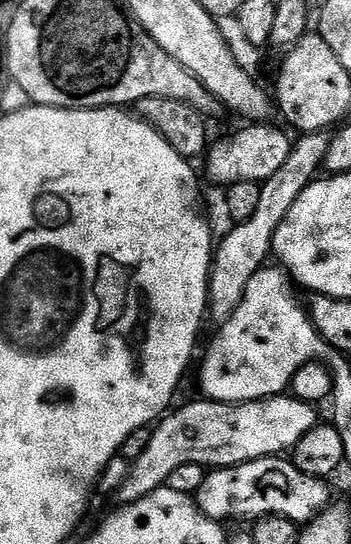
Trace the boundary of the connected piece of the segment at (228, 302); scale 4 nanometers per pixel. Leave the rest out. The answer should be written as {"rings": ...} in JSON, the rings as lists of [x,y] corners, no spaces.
{"rings":[[[305,134],[290,155],[285,156],[282,165],[273,170],[261,184],[259,199],[252,215],[244,222],[237,222],[227,233],[221,245],[217,246],[209,274],[209,310],[218,321],[227,320],[237,304],[244,297],[245,287],[271,256],[272,240],[276,229],[285,218],[294,199],[308,186],[321,170],[328,144],[323,134]]]}

